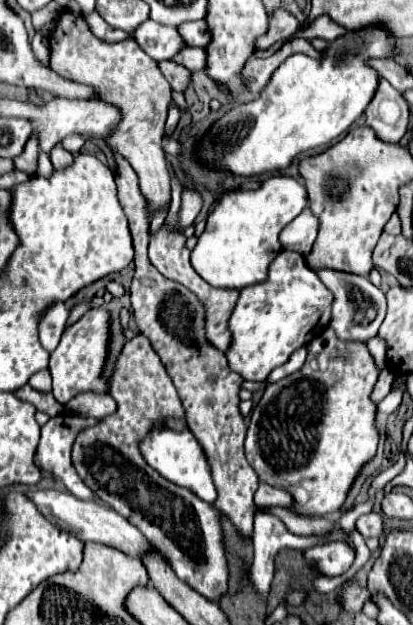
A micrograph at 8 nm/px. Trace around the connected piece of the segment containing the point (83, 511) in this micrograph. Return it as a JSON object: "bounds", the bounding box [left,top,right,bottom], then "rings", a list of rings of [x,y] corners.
{"bounds":[27,489,159,559],"rings":[[[57,489],[35,491],[35,493],[27,493],[27,495],[31,495],[31,499],[39,507],[39,511],[43,515],[47,515],[49,521],[59,525],[59,529],[65,529],[67,533],[79,537],[81,541],[95,541],[101,545],[111,545],[111,547],[123,551],[125,555],[131,555],[137,559],[143,559],[145,555],[151,555],[151,553],[159,553],[159,549],[155,545],[151,545],[151,541],[147,537],[143,537],[143,533],[139,533],[139,529],[135,525],[131,525],[125,517],[121,517],[111,507],[97,505],[99,501],[81,501],[81,499],[75,499],[69,491],[57,491]]]}

